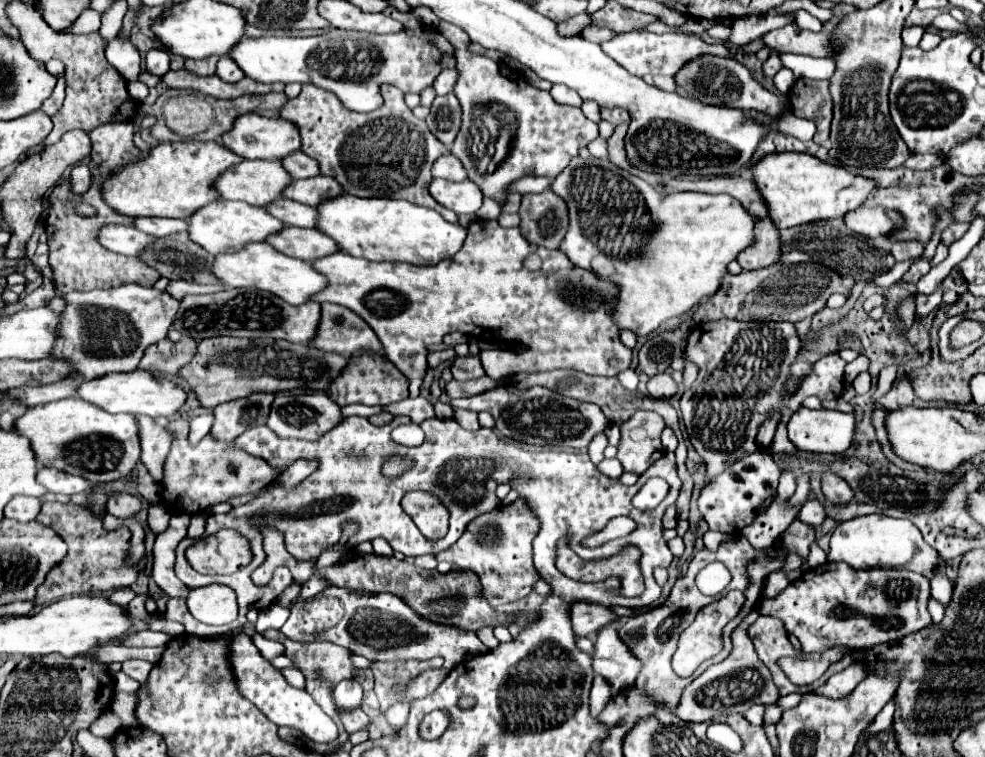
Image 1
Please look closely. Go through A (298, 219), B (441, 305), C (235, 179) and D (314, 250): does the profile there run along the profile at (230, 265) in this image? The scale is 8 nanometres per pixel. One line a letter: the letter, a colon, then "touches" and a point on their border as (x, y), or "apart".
A: apart
B: touches (322, 276)
C: apart
D: touches (287, 254)

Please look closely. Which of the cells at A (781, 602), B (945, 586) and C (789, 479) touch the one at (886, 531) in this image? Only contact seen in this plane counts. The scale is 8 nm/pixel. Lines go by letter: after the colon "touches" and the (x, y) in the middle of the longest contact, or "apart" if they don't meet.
A: touches (878, 567)
B: touches (934, 571)
C: apart

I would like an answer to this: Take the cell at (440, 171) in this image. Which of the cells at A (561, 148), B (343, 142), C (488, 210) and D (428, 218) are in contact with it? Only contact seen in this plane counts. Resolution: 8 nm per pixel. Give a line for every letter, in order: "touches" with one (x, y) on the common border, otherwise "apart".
A: touches (462, 164)
B: touches (435, 162)
C: apart
D: apart

